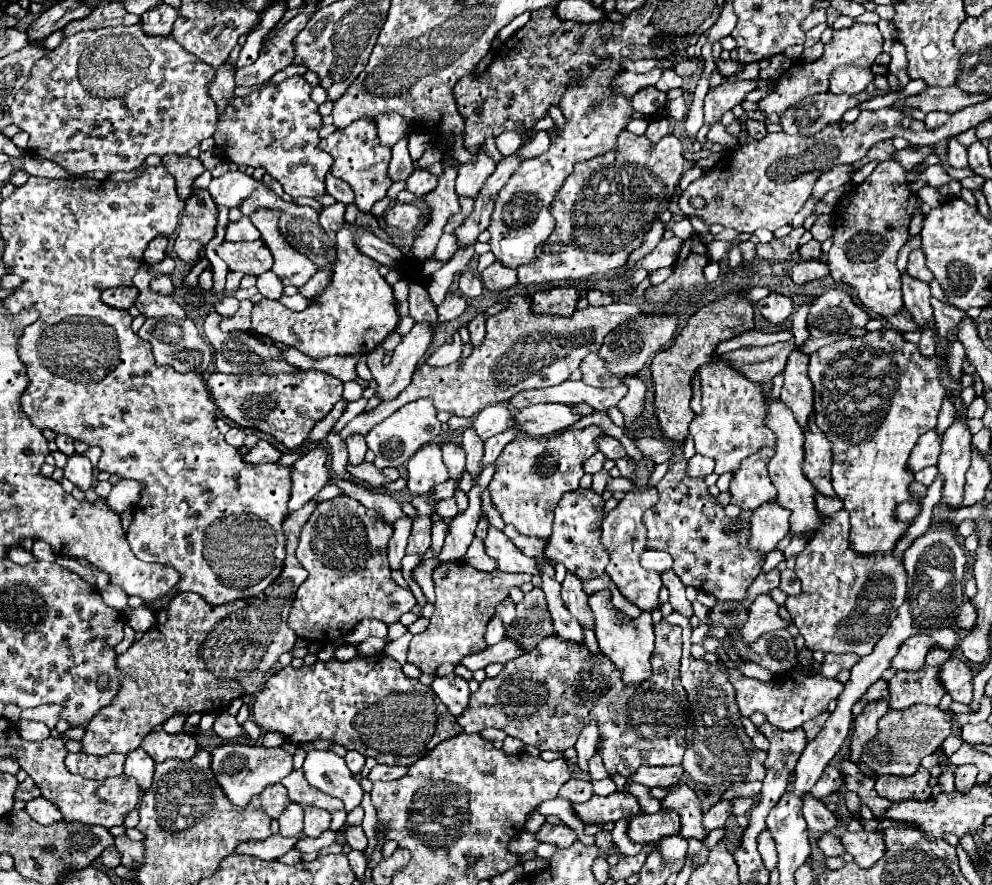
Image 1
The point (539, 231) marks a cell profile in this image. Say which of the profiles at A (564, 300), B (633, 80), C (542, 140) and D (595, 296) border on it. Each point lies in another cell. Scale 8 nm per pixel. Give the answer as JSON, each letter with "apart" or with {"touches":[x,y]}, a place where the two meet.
{"A":"apart","B":{"touches":[613,92]},"C":{"touches":[541,153]},"D":"apart"}

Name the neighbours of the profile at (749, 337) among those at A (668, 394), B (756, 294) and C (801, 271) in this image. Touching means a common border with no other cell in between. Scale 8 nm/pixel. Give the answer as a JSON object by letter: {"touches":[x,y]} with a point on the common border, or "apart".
{"A":{"touches":[730,338]},"B":"apart","C":"apart"}

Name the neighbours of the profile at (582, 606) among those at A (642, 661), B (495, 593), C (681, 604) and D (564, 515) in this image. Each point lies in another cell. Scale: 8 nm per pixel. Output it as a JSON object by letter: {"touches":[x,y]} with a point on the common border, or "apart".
{"A":{"touches":[592,611]},"B":"apart","C":"apart","D":{"touches":[575,574]}}

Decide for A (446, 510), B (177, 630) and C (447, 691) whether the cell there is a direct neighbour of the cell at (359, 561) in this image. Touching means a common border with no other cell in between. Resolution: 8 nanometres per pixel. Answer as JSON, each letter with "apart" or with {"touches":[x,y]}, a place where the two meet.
{"A":"apart","B":{"touches":[304,569]},"C":"apart"}

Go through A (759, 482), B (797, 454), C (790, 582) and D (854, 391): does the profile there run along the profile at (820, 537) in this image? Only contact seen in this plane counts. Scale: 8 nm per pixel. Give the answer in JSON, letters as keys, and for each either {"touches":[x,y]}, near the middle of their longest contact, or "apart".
{"A":"apart","B":{"touches":[816,528]},"C":{"touches":[801,584]},"D":{"touches":[850,546]}}

